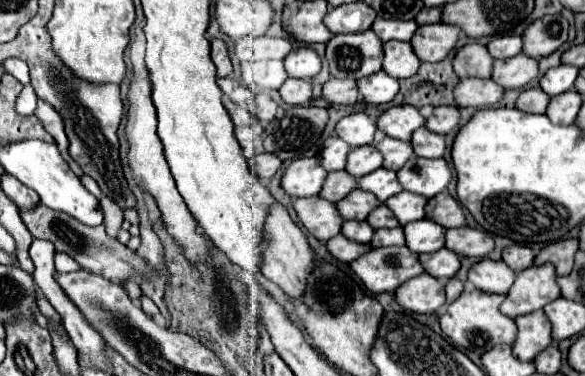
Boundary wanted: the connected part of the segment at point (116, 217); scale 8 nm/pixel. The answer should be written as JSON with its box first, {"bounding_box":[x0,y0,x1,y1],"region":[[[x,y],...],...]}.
{"bounding_box":[101,197,123,239],"region":[[[101,197],[101,209],[103,209],[103,215],[105,215],[103,225],[105,225],[107,233],[109,233],[109,237],[117,239],[119,229],[123,225],[123,211],[115,203],[111,203],[109,197]]]}

